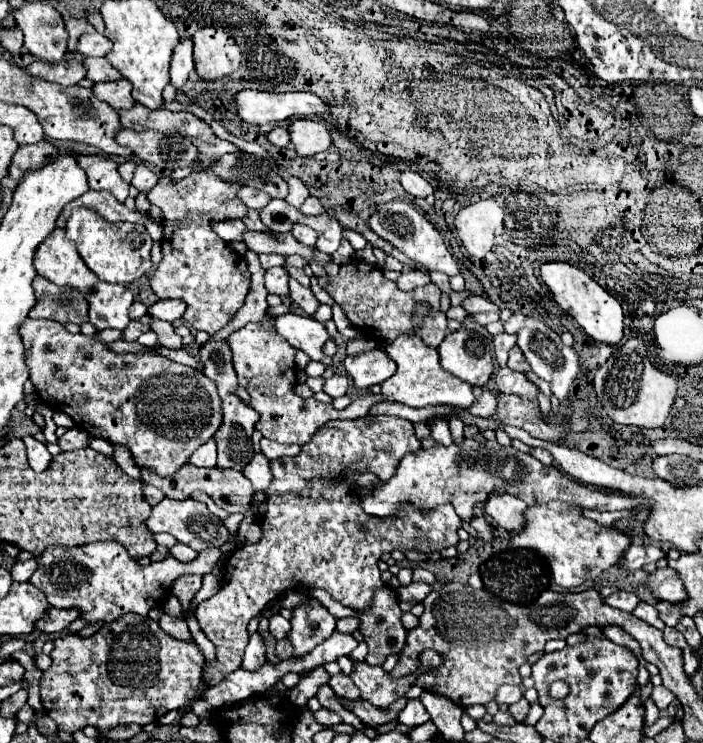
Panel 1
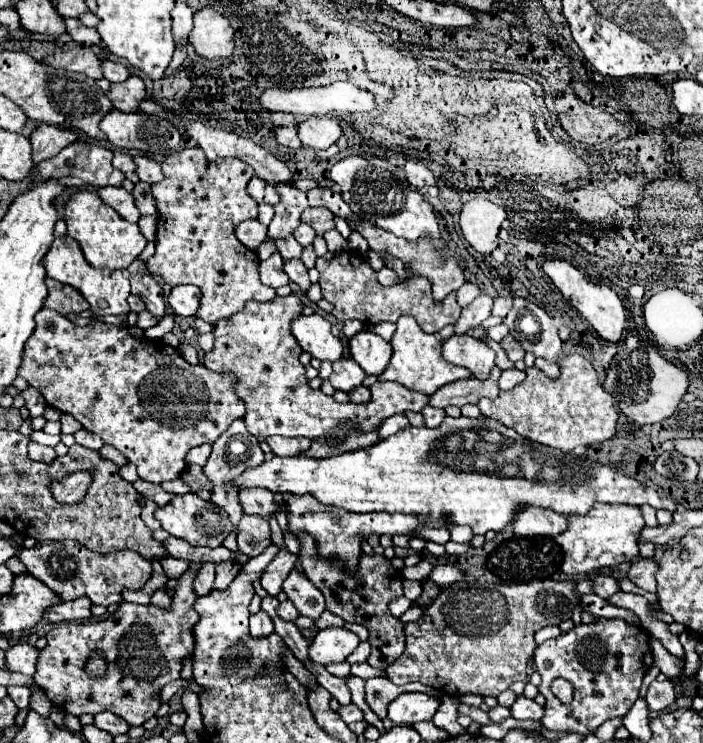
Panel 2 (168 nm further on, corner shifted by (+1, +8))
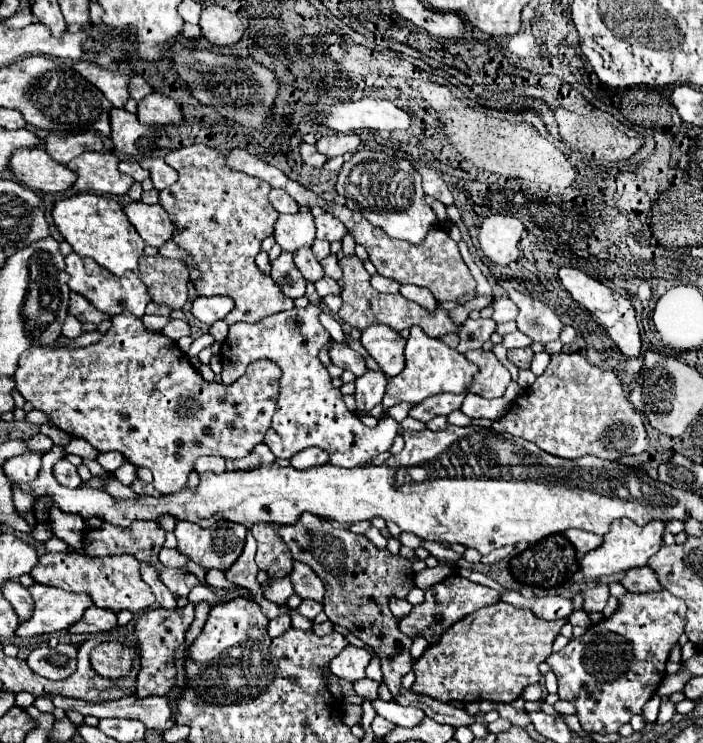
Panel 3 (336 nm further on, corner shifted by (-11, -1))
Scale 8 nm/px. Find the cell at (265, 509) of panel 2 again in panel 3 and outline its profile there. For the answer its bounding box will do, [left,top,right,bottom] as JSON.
[278,513,476,727]

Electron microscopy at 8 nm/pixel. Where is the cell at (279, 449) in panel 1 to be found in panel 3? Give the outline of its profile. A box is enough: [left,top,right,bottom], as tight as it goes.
[290,447,330,469]

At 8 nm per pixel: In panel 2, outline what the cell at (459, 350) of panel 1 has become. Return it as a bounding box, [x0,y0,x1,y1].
[442,334,496,380]

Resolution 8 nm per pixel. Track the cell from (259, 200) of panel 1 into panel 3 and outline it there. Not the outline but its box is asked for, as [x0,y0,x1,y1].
[270,189,298,213]

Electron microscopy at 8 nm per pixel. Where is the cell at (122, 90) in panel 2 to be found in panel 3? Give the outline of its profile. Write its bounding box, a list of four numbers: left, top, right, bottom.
[138,91,184,125]

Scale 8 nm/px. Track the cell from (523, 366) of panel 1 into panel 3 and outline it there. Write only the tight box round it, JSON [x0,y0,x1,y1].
[508,347,534,369]

